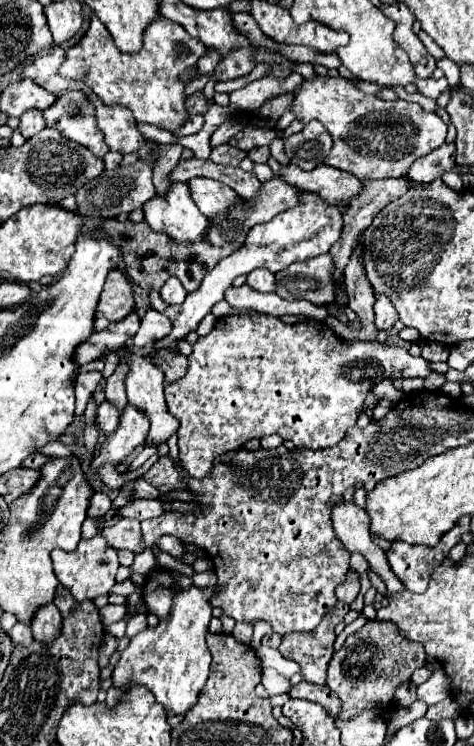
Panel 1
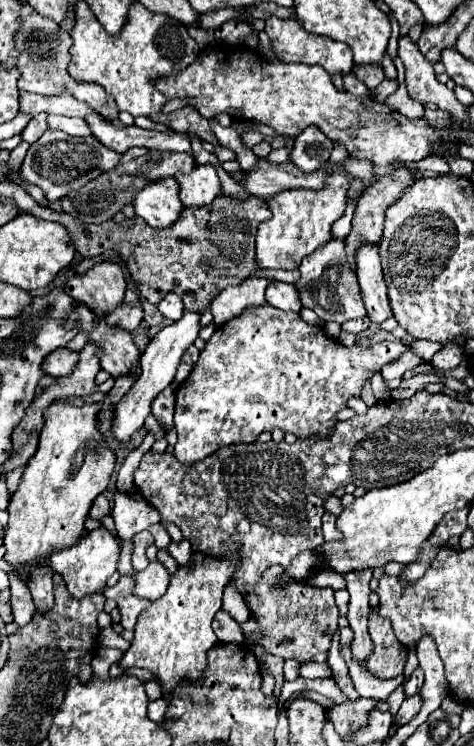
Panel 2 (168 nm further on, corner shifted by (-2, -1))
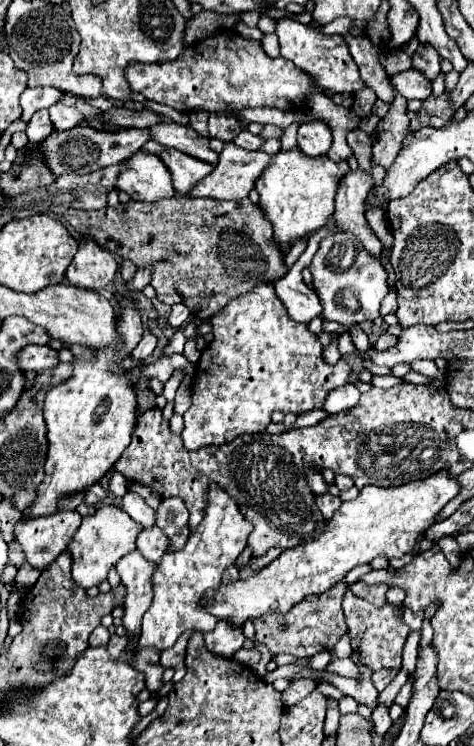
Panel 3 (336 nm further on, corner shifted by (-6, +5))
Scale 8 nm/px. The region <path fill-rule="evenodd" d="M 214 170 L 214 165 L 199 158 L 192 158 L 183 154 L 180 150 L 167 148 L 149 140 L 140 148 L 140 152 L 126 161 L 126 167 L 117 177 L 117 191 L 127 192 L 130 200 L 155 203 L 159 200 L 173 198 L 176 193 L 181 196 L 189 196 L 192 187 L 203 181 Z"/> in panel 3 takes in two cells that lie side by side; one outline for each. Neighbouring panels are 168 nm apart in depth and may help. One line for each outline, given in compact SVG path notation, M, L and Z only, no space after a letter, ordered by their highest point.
M153 140L147 141L140 151L161 158L171 172L173 189L181 196L189 196L192 187L203 181L214 170L214 165L209 162L192 158L180 150L164 147Z
M137 152L126 161L116 181L117 191L127 192L130 200L155 203L176 195L170 170L155 154Z

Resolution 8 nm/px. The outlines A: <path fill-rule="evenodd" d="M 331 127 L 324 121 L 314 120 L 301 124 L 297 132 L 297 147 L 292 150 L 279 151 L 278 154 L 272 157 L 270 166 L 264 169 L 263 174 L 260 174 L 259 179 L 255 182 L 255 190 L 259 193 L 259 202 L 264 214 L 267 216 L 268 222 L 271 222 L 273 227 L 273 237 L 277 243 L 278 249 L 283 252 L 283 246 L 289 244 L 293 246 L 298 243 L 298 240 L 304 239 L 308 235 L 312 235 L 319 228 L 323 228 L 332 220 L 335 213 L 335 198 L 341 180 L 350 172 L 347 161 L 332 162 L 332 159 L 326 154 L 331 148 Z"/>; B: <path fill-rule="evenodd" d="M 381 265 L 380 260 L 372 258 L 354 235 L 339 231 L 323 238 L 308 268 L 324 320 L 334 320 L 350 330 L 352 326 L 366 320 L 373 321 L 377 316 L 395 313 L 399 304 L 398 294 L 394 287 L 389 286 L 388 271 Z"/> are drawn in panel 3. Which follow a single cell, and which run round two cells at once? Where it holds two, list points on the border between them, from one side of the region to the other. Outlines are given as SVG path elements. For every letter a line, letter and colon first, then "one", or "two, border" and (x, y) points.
A: two, border (298, 146), (306, 155), (312, 157), (325, 155)
B: two, border (388, 285), (388, 290), (379, 304), (378, 313), (380, 315)

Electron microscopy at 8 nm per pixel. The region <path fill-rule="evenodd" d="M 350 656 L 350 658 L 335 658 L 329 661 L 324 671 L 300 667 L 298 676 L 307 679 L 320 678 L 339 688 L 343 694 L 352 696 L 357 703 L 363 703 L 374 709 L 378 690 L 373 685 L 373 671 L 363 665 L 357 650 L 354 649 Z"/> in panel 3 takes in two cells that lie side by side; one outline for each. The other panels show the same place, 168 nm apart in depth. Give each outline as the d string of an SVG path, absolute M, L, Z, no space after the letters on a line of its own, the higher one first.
M357 650L351 652L351 660L353 660L355 666L357 666L358 677L349 678L339 676L337 674L328 673L326 671L315 671L312 668L298 668L298 676L307 679L320 678L324 682L336 686L343 692L352 696L357 703L363 703L370 709L376 707L375 701L378 695L378 690L375 689L372 681L373 671L368 669L366 665L363 665L363 661L360 661Z
M335 658L329 661L324 671L349 678L358 677L357 666L351 658Z

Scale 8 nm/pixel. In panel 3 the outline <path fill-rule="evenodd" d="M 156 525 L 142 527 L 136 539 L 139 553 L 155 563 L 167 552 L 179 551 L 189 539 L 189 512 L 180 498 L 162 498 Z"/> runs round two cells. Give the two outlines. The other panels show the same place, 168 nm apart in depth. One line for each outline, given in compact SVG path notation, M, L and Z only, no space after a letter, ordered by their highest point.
M162 498L156 510L156 525L169 539L167 552L179 551L189 539L189 512L180 498Z
M157 525L142 527L136 539L136 547L139 553L155 563L160 562L163 555L167 553L169 539Z

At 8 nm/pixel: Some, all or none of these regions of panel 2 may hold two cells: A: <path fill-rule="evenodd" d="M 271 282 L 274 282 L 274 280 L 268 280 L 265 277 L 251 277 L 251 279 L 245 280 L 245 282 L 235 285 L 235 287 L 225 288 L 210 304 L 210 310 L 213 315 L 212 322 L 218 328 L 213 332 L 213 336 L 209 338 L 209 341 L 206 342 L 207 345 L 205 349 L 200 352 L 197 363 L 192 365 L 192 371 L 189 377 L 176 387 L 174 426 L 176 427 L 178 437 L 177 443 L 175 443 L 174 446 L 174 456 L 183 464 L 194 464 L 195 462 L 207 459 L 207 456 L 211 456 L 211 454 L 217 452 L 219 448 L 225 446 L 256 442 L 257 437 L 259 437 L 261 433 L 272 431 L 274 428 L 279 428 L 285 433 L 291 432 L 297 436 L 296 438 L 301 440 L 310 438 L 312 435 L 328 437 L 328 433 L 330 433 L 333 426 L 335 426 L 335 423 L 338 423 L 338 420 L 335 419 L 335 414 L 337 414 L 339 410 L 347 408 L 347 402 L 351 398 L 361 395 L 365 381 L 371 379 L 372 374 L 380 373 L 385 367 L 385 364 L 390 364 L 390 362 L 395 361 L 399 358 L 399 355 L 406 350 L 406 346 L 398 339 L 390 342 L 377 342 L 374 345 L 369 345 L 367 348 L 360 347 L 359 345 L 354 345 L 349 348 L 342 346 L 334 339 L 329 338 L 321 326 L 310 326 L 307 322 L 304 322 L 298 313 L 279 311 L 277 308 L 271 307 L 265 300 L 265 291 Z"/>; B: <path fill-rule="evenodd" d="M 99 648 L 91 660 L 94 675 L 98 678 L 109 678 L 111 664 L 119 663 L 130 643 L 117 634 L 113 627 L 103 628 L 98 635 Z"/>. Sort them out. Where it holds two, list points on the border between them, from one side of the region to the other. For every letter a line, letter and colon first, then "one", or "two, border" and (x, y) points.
A: two, border (265, 302), (245, 307), (237, 315), (217, 326)
B: two, border (99, 646), (117, 647), (123, 652)

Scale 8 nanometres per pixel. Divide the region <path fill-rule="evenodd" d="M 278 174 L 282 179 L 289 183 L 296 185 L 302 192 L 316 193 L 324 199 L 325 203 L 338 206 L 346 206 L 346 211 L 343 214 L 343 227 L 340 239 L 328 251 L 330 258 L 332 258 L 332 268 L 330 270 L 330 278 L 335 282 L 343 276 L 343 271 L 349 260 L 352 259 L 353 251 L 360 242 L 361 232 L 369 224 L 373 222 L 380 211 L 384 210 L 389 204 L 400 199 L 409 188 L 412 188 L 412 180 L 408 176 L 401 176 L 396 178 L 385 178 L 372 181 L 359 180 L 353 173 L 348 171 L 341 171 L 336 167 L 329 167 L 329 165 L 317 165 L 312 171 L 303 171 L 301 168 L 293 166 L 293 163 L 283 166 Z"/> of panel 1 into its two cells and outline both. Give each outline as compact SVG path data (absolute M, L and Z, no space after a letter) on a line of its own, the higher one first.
M290 163L280 171L278 176L285 181L296 185L302 192L316 193L325 203L332 205L348 206L352 199L364 192L364 183L356 175L324 163L312 171L303 171Z
M401 176L396 178L385 178L372 181L364 181L364 192L360 194L358 198L352 199L351 203L346 206L346 211L343 214L343 227L340 239L328 251L330 258L332 258L332 268L330 270L330 278L335 282L343 276L343 271L346 265L349 264L349 260L352 259L353 251L360 242L361 232L369 224L373 222L373 218L376 217L380 211L384 210L389 204L396 202L400 199L409 188L412 188L412 180L409 180L408 176Z

